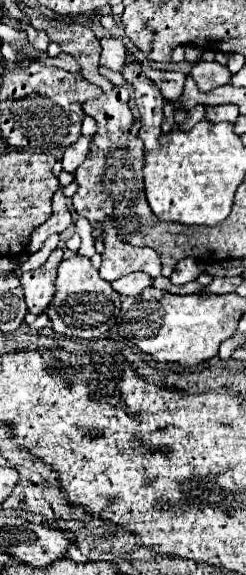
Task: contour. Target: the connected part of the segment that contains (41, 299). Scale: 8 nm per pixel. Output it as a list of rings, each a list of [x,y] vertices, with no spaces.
[[[56,248],[40,268],[20,276],[20,284],[22,284],[22,290],[24,290],[24,300],[26,300],[26,306],[28,306],[30,314],[38,316],[48,308],[48,304],[50,304],[50,300],[56,292],[54,280],[56,280],[56,268],[62,260],[62,254],[64,252],[60,248]]]

